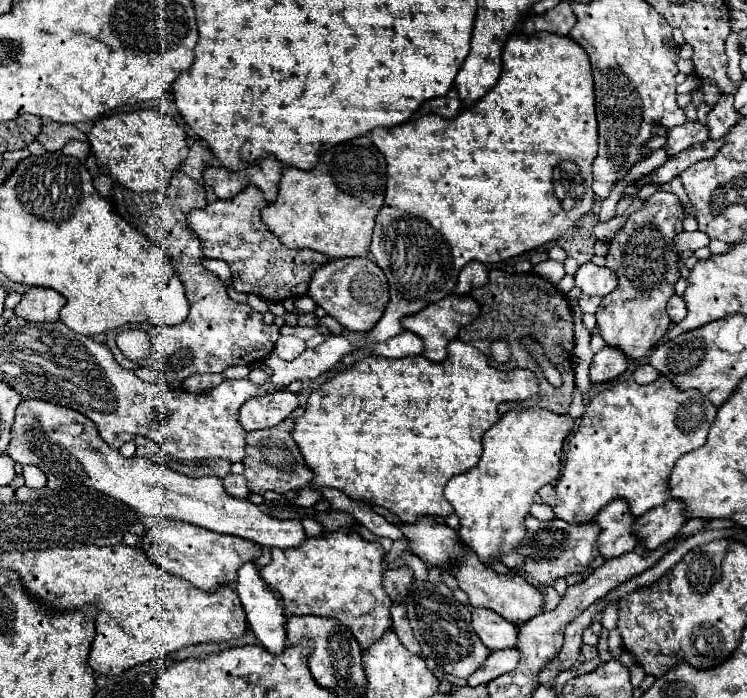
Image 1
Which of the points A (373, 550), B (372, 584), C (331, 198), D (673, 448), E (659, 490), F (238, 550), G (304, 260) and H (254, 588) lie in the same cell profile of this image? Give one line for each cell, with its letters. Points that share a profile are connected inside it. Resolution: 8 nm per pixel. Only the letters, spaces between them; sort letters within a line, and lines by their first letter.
A B
C
D E
F
G
H

